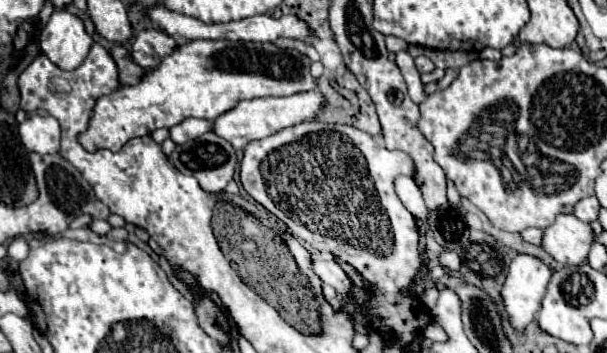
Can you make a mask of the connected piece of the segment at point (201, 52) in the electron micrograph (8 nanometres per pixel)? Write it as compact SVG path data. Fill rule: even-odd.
M192 40L184 46L178 46L172 54L164 56L160 64L152 70L146 70L138 84L120 86L118 90L100 96L88 120L88 128L78 134L78 142L84 150L112 150L118 152L128 140L142 138L152 134L156 128L170 128L184 118L204 118L214 120L220 112L228 112L236 100L250 100L262 96L290 96L296 92L314 90L316 82L308 72L310 60L298 54L296 50L280 50L272 42L230 42L230 40Z

